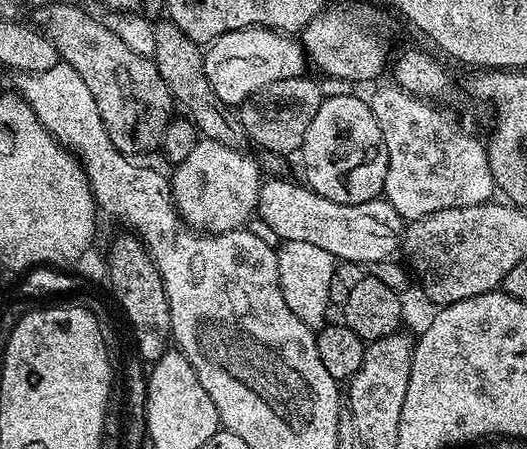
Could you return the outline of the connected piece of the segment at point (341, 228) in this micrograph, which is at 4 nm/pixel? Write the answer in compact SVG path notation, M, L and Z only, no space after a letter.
M274 175L263 180L257 216L283 242L312 243L342 261L355 261L363 267L376 260L393 258L402 244L404 222L400 214L385 199L365 201L359 205L336 203L324 199L305 183L297 185L285 181L285 176Z

